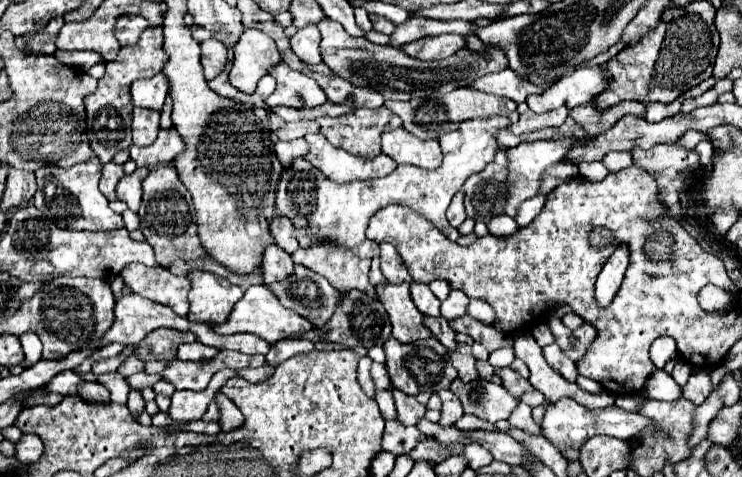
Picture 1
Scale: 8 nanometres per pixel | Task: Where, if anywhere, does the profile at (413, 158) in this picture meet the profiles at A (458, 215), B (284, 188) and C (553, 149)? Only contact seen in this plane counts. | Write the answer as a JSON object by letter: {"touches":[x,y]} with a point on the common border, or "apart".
{"A":"apart","B":{"touches":[426,168]},"C":"apart"}

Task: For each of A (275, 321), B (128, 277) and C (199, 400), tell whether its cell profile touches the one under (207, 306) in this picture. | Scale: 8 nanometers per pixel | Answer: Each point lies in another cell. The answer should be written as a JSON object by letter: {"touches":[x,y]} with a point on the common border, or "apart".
{"A":{"touches":[230,312]},"B":{"touches":[188,294]},"C":"apart"}

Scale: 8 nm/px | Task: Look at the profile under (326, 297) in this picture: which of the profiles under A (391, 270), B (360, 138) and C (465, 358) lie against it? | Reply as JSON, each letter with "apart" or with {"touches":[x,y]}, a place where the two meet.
{"A":"apart","B":"apart","C":"apart"}

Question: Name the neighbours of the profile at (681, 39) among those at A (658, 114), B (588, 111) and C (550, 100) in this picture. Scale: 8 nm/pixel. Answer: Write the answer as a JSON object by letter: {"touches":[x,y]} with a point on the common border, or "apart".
{"A":{"touches":[664,102]},"B":{"touches":[617,103]},"C":{"touches":[606,84]}}

